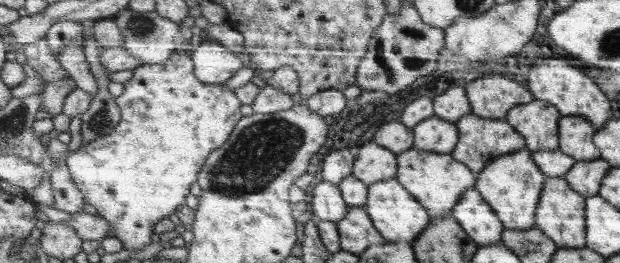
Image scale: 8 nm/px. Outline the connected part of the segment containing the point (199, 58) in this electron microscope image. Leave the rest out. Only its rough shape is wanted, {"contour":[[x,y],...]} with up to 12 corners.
{"contour":[[206,36],[189,56],[203,83],[224,84],[243,67]]}

